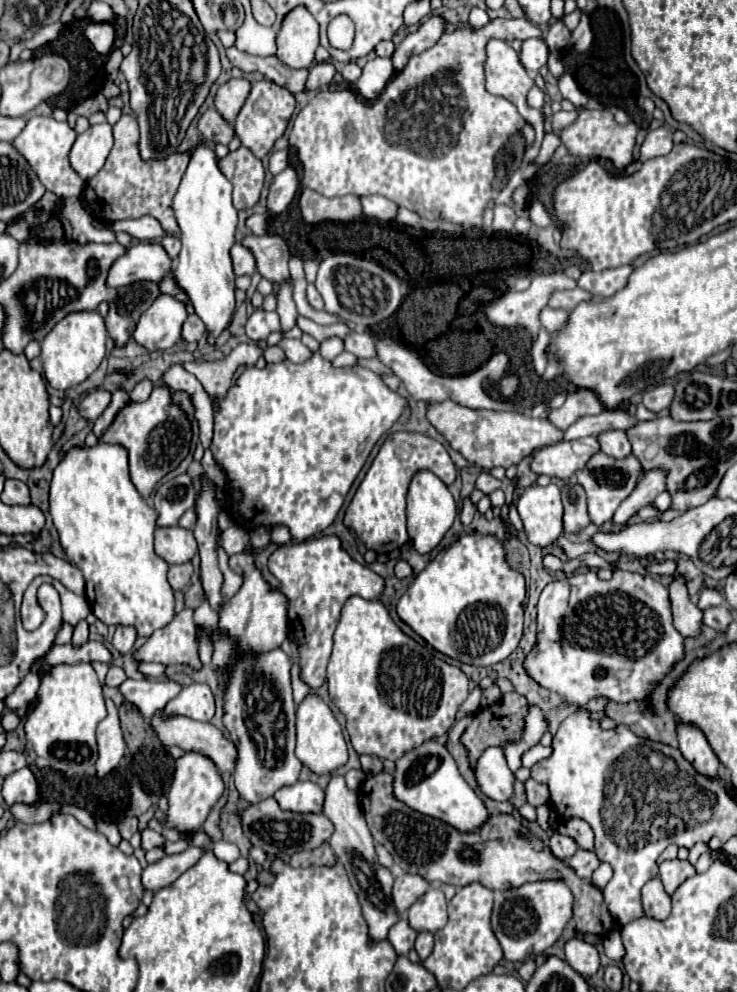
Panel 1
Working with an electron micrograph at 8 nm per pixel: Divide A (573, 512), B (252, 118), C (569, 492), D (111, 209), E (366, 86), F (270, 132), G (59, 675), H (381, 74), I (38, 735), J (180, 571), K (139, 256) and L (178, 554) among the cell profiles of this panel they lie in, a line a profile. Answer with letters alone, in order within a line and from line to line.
A C
B F
D
E H
G I
J
K
L

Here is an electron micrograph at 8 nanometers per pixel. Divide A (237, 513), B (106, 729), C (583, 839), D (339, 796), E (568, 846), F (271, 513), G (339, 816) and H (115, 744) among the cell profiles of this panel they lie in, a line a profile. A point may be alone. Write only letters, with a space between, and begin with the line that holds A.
A F
B H
C
D G
E

